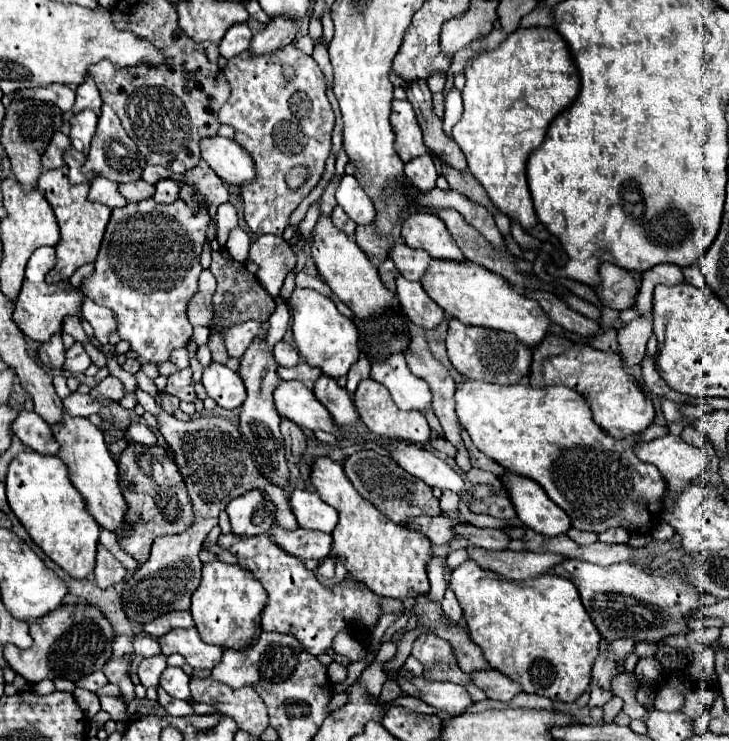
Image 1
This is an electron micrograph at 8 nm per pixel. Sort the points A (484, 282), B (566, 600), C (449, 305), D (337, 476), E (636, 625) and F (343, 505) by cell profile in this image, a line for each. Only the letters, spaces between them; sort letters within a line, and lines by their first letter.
A C
B
D F
E

